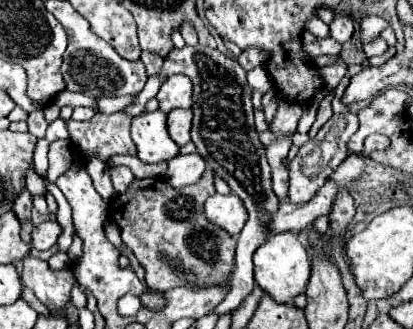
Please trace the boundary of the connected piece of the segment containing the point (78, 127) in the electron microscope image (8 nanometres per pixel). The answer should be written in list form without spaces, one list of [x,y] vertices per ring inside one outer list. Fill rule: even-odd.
[[[98,112],[89,121],[79,122],[71,119],[71,115],[65,115],[69,129],[69,137],[73,147],[81,153],[83,161],[87,161],[89,157],[97,155],[103,163],[109,163],[109,159],[113,155],[137,155],[135,143],[131,141],[129,135],[129,121],[131,117],[127,113],[105,114]]]

